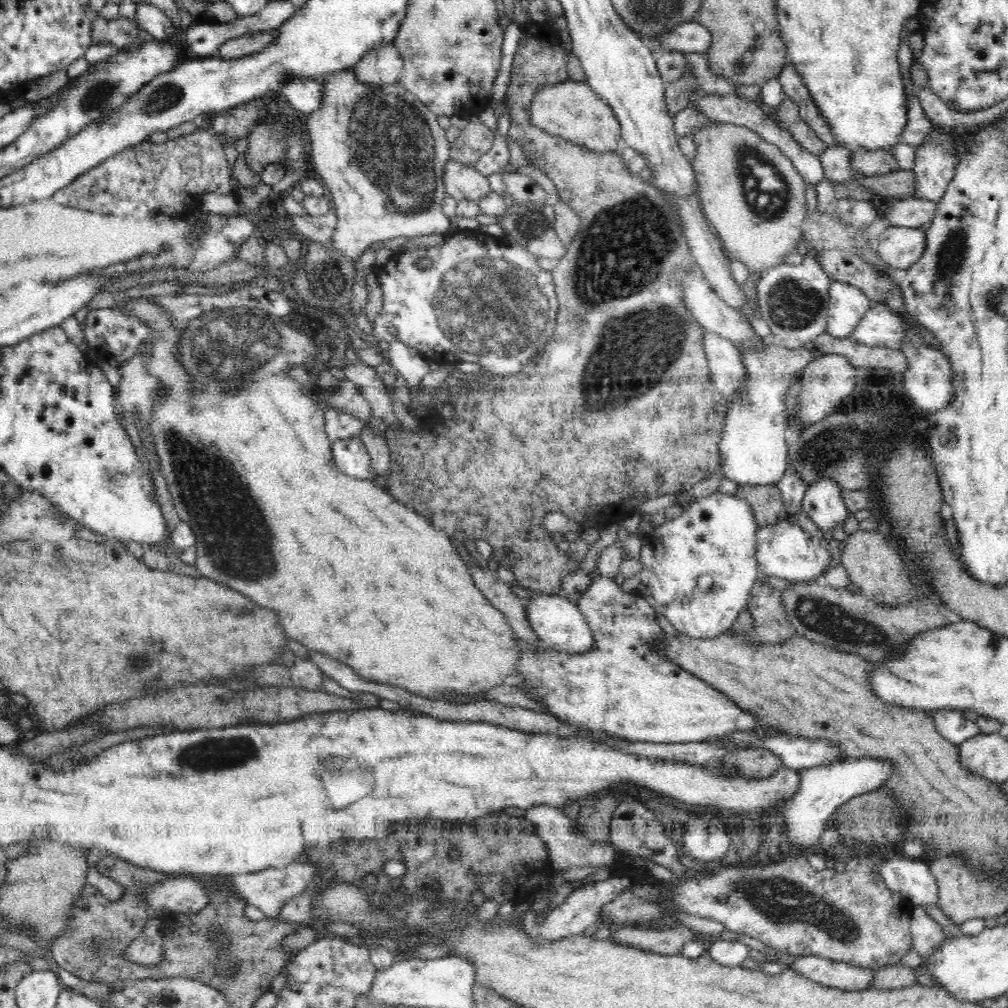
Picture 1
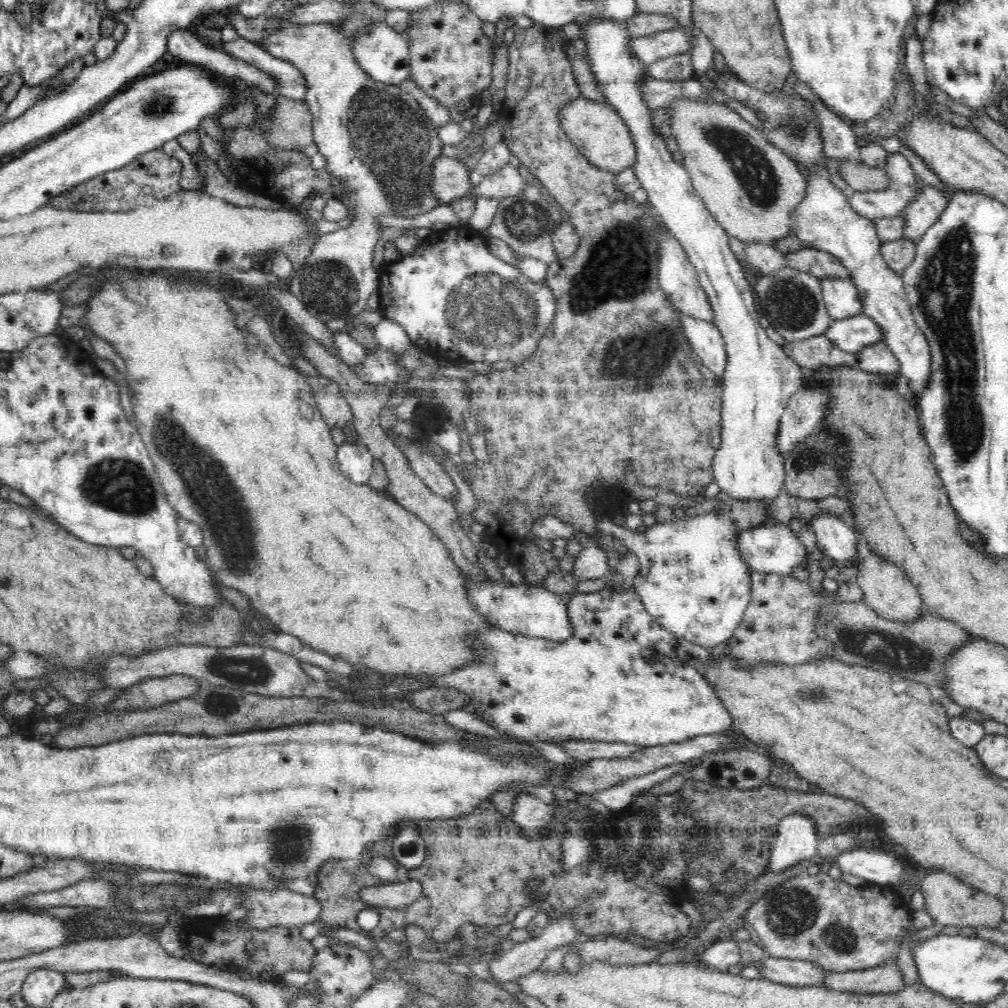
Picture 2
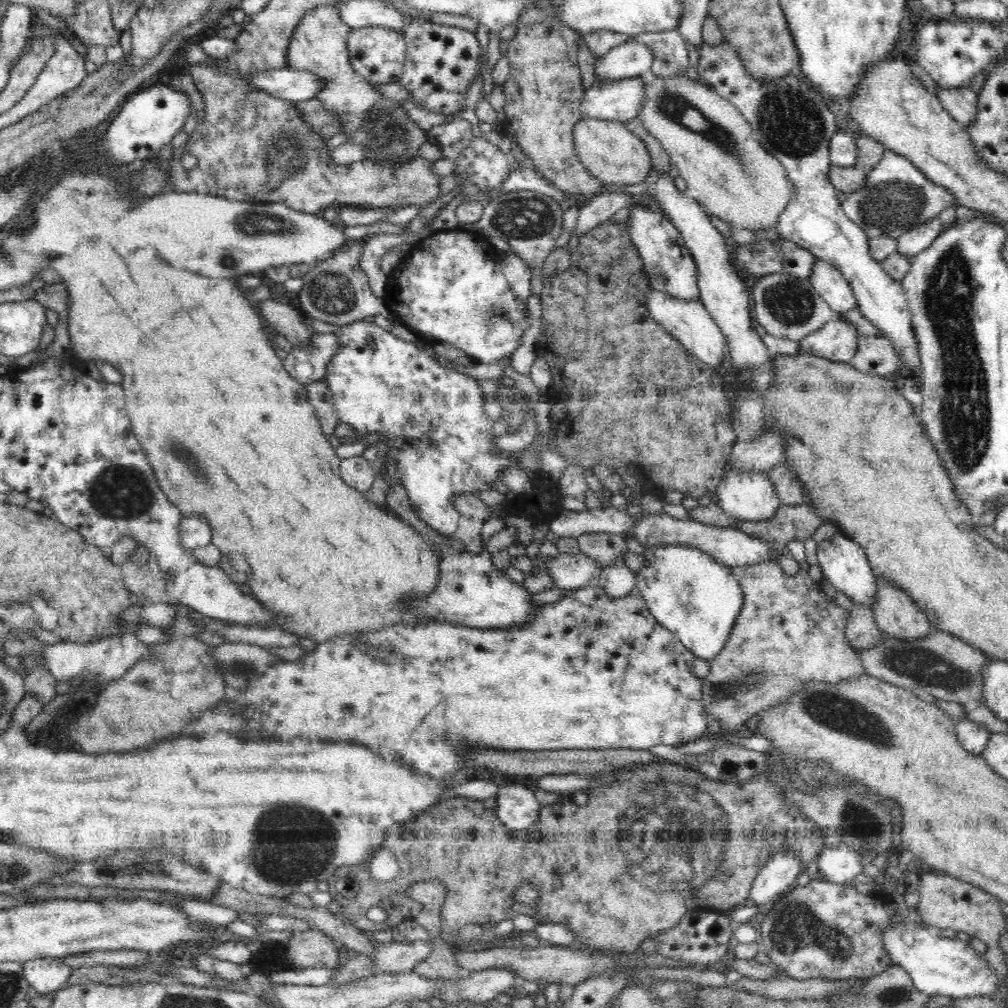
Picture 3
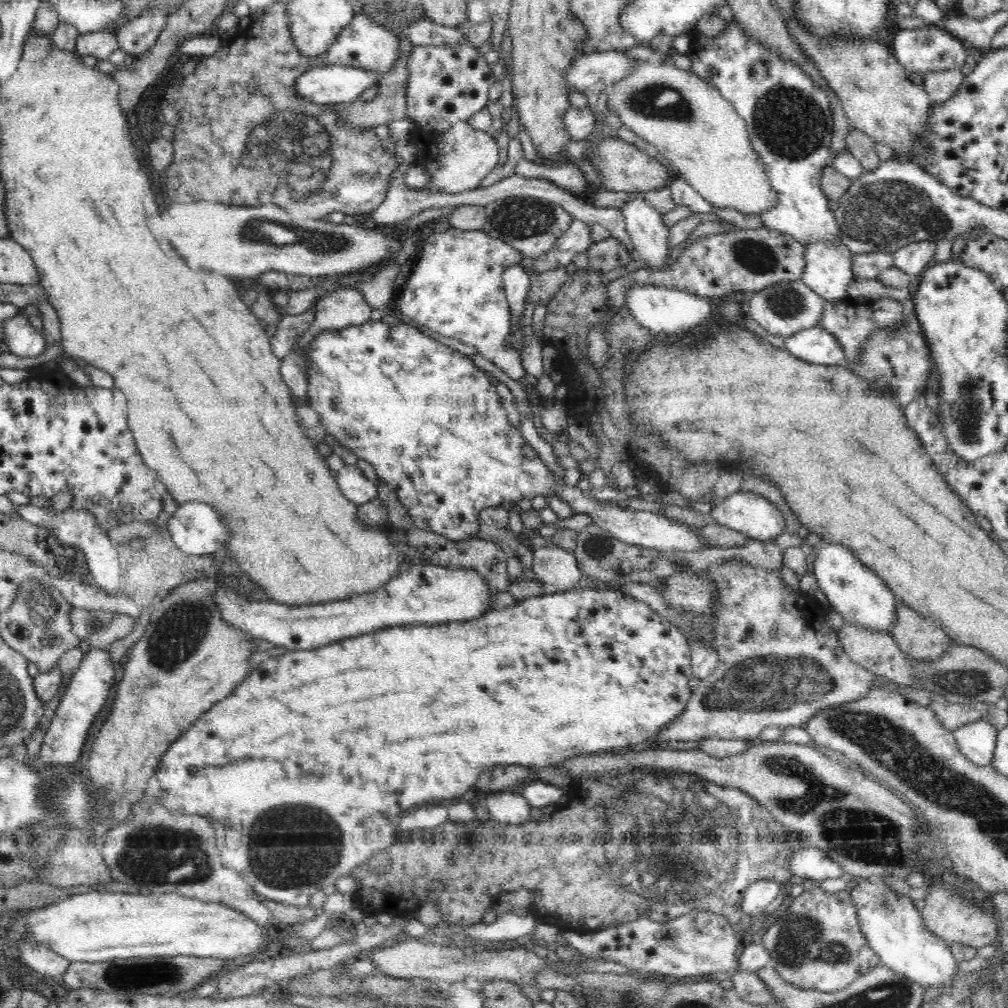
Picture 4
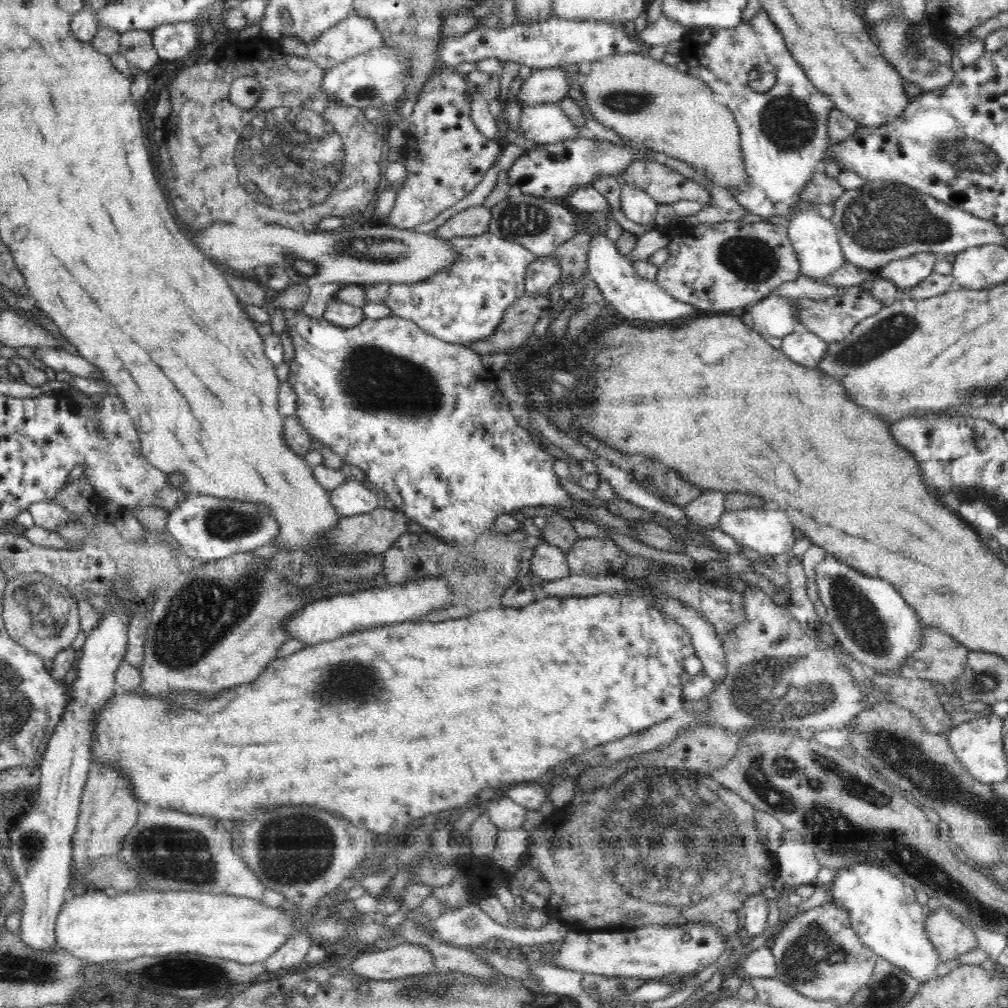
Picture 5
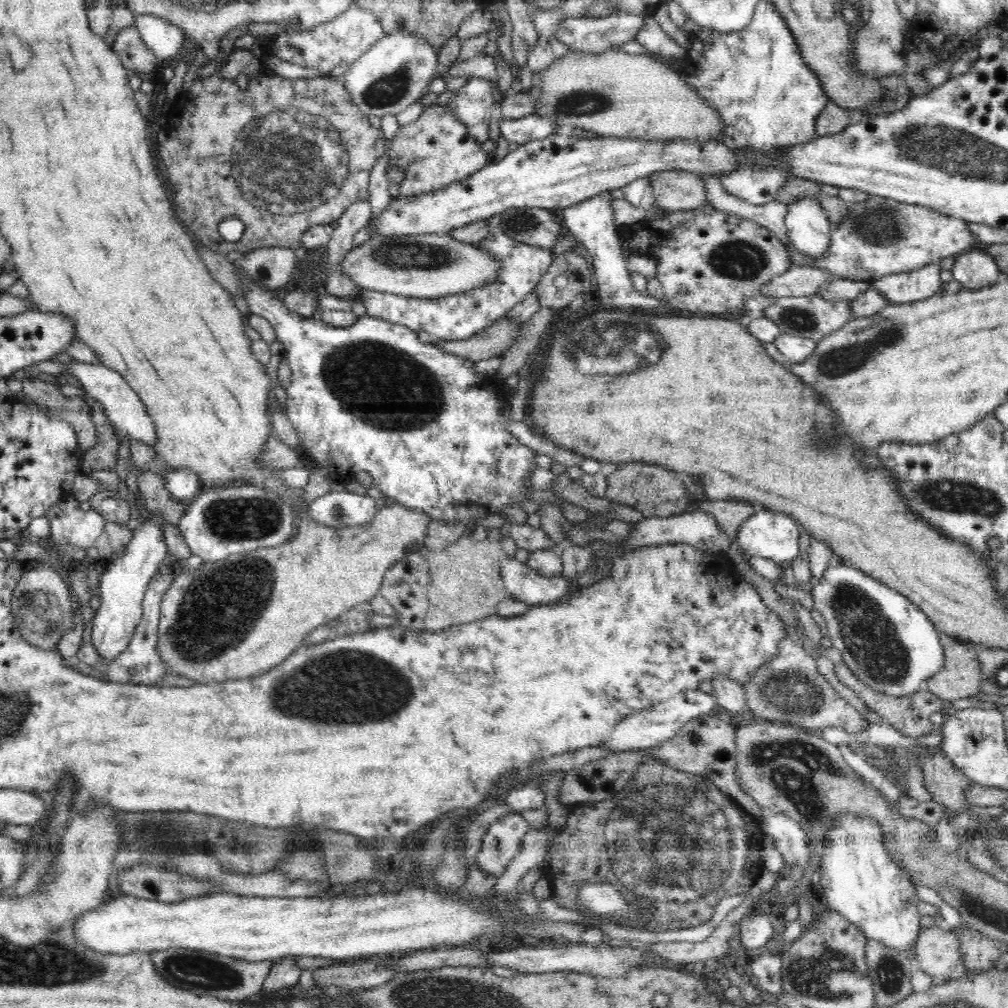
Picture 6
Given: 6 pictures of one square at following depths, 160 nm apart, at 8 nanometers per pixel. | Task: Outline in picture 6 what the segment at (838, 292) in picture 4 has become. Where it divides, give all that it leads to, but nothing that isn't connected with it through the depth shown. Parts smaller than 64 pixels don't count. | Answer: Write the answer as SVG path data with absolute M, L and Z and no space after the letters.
M800 198L787 205L784 229L792 246L806 258L822 258L833 226L818 198Z

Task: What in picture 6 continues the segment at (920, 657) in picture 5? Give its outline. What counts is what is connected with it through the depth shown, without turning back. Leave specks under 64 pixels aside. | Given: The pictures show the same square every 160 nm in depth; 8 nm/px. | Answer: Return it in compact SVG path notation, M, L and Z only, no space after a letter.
M941 634L940 642L944 649L944 666L931 676L922 688L940 699L947 701L968 698L979 692L983 681L980 674L979 654L982 646L960 641Z

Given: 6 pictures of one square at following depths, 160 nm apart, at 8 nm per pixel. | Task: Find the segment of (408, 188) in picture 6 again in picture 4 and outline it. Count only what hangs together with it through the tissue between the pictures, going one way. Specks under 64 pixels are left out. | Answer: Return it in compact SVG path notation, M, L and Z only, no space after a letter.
M469 42L458 46L415 46L408 59L407 118L414 125L416 132L410 140L422 144L423 151L416 156L416 164L424 166L431 183L420 189L424 191L444 191L459 193L463 190L475 189L500 162L500 150L497 140L491 132L481 131L467 123L473 114L488 104L488 90L497 81L494 66L488 65L479 48Z

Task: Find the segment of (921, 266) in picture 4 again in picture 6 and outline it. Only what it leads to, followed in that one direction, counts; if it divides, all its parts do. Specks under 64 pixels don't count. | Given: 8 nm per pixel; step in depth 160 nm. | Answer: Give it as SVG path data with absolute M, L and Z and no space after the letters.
M932 263L907 273L886 275L872 284L892 304L913 303L940 292L940 271L940 265Z

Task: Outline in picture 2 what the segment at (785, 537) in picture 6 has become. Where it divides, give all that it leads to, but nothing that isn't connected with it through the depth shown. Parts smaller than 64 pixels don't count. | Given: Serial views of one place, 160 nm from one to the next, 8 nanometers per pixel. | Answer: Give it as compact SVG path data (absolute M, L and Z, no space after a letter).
M612 18L608 20L588 20L588 24L582 26L582 41L586 44L587 60L591 62L592 74L597 89L602 92L608 105L620 115L626 126L631 130L632 141L636 146L636 162L634 173L640 181L641 187L647 192L647 200L652 208L663 218L663 222L680 243L680 246L688 255L688 260L693 264L699 276L702 289L710 301L714 324L720 329L726 352L727 365L721 379L723 390L721 402L721 436L718 441L719 449L715 451L713 458L713 481L718 483L721 493L729 500L741 502L772 502L778 494L784 492L786 471L784 470L784 457L776 447L776 436L780 428L780 420L788 406L789 398L803 386L802 376L805 370L798 366L794 359L786 356L784 349L766 336L765 328L760 325L756 315L757 299L754 289L751 288L740 261L728 246L728 234L722 225L712 216L705 207L700 195L691 183L688 170L680 161L674 160L658 131L652 125L653 110L642 97L643 79L648 72L648 67L638 57L634 57L629 50L631 42L629 30L625 24L621 24Z

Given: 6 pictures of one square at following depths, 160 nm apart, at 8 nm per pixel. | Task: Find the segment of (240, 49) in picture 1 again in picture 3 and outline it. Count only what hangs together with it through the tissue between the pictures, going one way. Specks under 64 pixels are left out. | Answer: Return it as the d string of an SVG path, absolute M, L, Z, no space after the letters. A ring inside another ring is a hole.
M331 2L330 4L321 5L313 8L301 19L301 22L296 26L296 31L293 34L290 44L288 44L287 62L288 67L297 70L308 70L316 77L320 77L323 86L317 94L317 99L322 102L322 106L333 116L343 118L339 124L339 132L346 132L348 136L348 143L362 145L365 152L365 158L362 160L376 162L381 165L382 162L395 162L395 164L406 164L412 158L418 157L418 150L427 144L427 133L418 127L418 124L411 120L402 107L400 101L392 98L385 98L379 91L377 86L370 82L364 81L356 70L351 66L350 57L348 54L348 36L352 29L350 26L344 25L340 19L340 8L338 2ZM352 241L332 253L325 261L316 263L301 278L304 286L297 294L297 302L305 316L330 323L334 328L362 321L367 316L394 317L383 299L376 297L370 290L368 276L360 268L362 252L364 243Z

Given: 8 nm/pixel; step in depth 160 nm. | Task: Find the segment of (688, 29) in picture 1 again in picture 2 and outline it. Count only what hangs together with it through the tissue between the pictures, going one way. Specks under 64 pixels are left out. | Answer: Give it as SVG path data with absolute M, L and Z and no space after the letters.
M680 28L664 30L650 36L634 38L629 43L629 50L638 61L649 67L661 58L674 54L691 53L693 35L683 32Z

